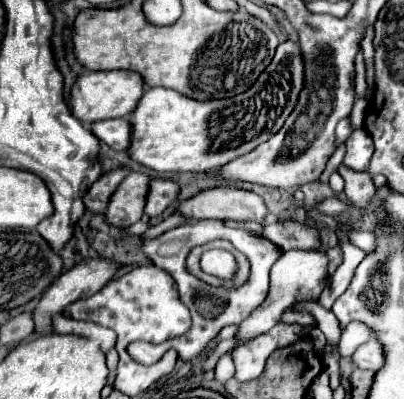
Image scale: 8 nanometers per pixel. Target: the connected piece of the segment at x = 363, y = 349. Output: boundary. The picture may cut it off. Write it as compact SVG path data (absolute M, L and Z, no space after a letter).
M370 339L368 343L364 343L356 349L356 353L352 355L352 361L360 369L380 371L384 367L384 347L376 339Z

